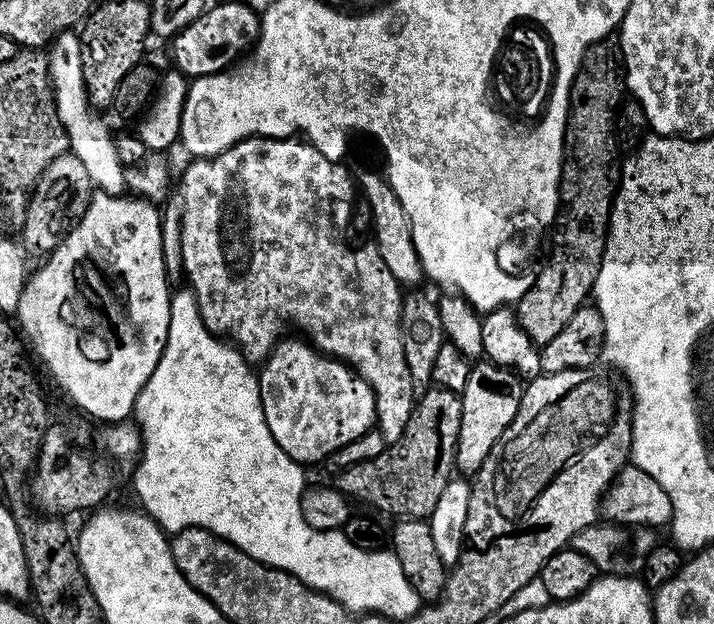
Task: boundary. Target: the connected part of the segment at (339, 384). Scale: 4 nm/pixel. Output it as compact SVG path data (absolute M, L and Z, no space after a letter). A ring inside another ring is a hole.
M281 339L259 369L262 410L274 442L301 466L327 461L339 448L373 431L377 423L372 387L343 360L325 356L303 339Z

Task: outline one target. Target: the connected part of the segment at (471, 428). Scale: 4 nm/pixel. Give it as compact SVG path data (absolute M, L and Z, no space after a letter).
M482 360L473 365L470 378L461 392L462 423L459 426L455 456L455 469L459 475L472 478L481 469L482 462L489 456L494 443L502 436L502 431L506 430L518 412L523 385L521 377L515 372L499 367L492 361Z

